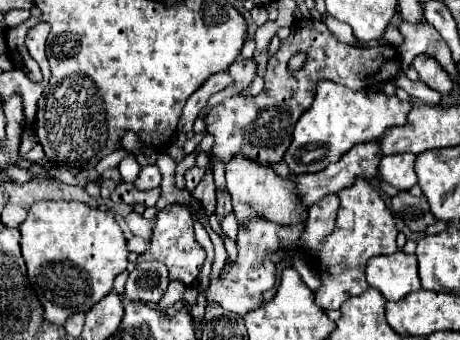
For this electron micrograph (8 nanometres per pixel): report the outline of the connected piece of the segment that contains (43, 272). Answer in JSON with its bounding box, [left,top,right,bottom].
[19,200,127,324]

